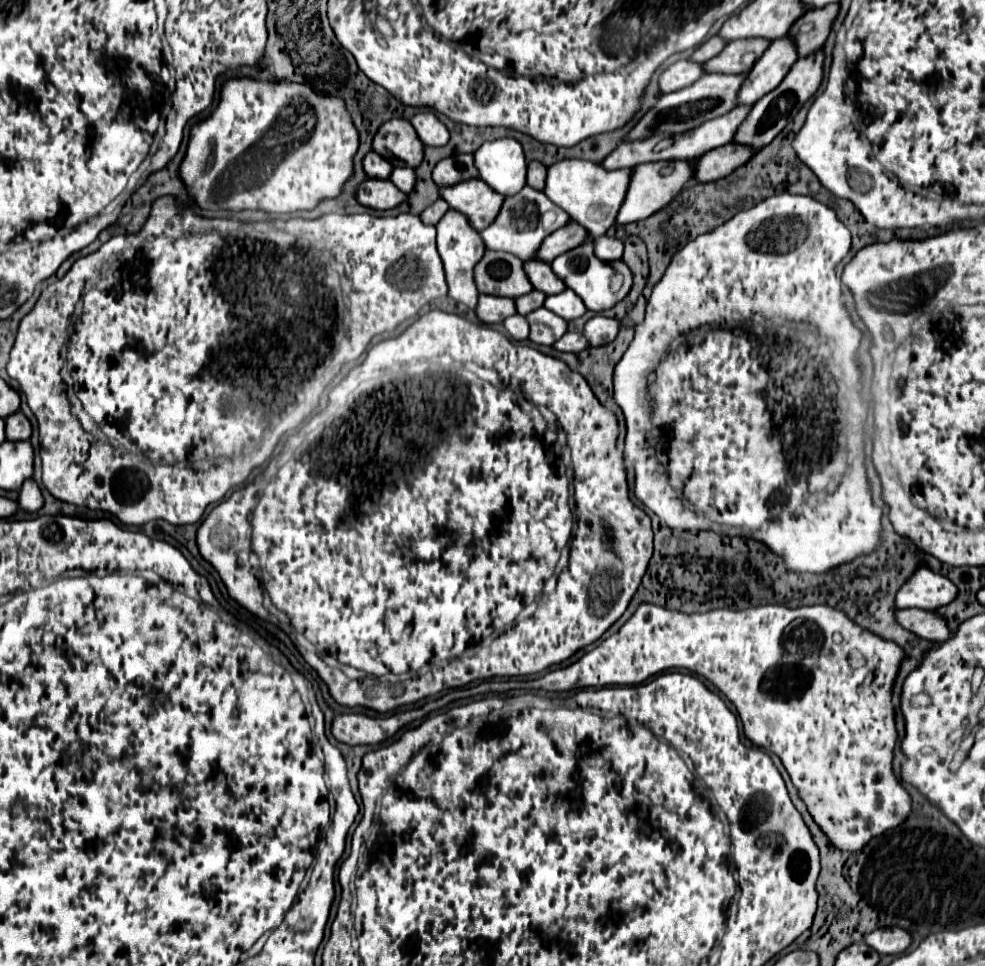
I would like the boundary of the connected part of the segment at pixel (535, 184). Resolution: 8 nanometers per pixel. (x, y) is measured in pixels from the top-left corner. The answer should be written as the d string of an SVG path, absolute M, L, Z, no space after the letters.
M530 162L528 164L528 186L536 190L544 190L546 186L546 166L540 162Z

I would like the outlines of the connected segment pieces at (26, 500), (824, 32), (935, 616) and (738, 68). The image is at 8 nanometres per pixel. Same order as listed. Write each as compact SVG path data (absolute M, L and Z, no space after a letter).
M34 480L24 482L24 486L20 490L20 496L18 496L18 506L22 510L28 510L28 512L38 512L44 506L42 492L40 492L40 488Z
M828 4L824 8L810 10L790 28L788 34L794 36L800 56L808 56L824 46L838 12L840 4Z
M898 610L896 620L910 632L914 632L920 638L926 638L930 642L944 642L950 638L948 622L938 612L928 610Z
M740 38L732 40L716 58L708 60L704 68L708 72L722 72L722 74L740 74L748 72L754 62L764 54L772 40L768 38Z

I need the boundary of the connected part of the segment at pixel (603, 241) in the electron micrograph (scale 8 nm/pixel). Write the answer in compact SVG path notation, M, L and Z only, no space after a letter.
M600 236L594 240L594 252L604 262L614 262L622 258L622 242L614 236Z

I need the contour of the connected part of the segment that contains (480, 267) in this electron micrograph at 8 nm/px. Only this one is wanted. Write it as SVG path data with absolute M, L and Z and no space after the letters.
M486 250L474 268L474 278L480 294L518 298L534 290L520 258L504 252Z

